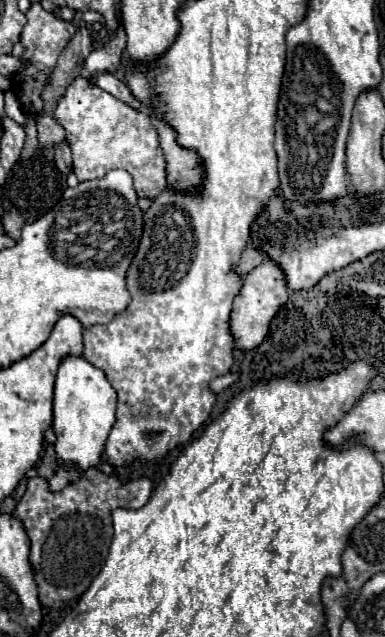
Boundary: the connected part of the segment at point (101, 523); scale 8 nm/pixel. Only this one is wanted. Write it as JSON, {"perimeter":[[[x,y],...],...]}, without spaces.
{"perimeter":[[[88,468],[78,482],[68,484],[60,492],[52,492],[48,480],[40,476],[28,480],[26,494],[16,506],[16,516],[30,538],[30,564],[40,588],[38,596],[42,606],[60,608],[86,592],[108,556],[108,546],[112,542],[112,510],[142,508],[150,494],[150,478],[142,476],[122,482],[118,476],[106,476],[98,468]]]}

